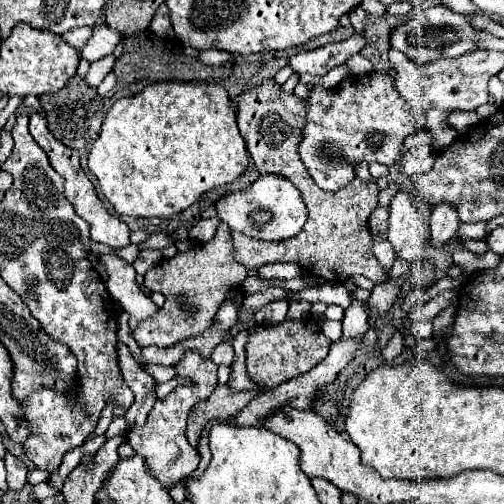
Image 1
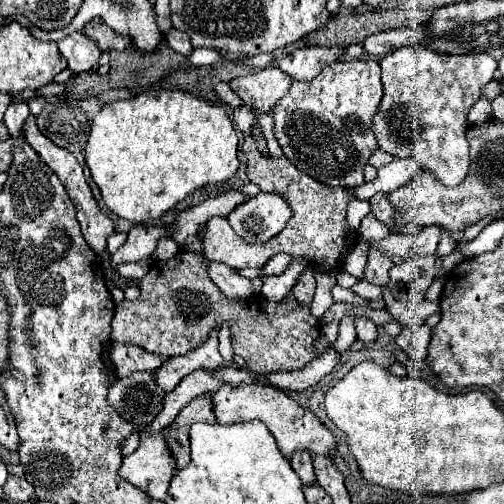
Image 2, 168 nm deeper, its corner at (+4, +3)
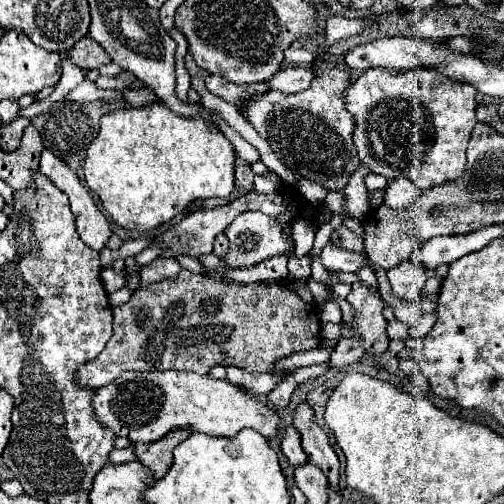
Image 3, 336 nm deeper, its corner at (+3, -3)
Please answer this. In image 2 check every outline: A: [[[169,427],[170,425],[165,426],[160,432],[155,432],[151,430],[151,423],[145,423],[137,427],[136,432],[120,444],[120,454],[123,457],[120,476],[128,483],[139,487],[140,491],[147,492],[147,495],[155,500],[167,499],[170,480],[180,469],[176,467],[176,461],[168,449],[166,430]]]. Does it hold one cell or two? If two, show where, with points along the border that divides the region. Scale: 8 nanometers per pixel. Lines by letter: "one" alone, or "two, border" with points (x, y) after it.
A: two, border (136, 430), (138, 434), (137, 447), (123, 457)

